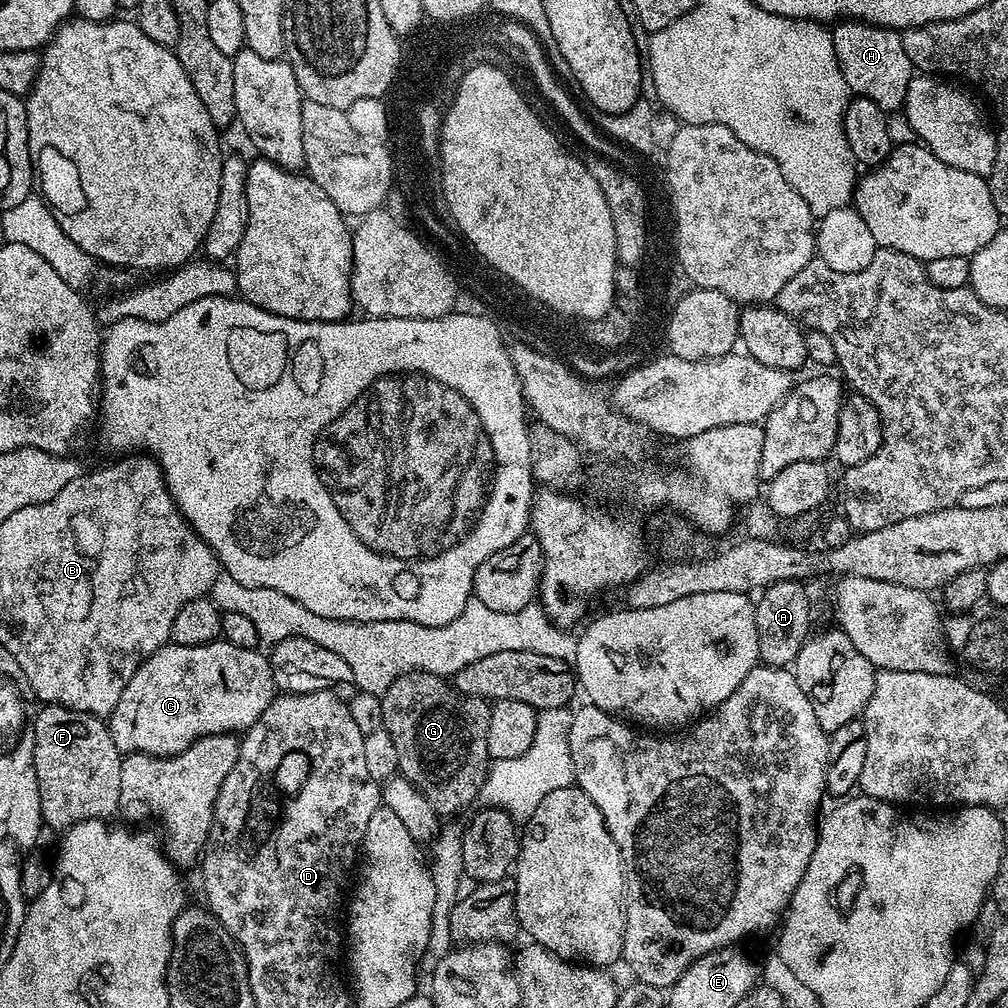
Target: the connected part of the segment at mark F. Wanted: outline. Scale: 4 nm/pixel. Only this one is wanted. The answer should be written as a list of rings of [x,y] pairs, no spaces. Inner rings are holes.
[[[49,704],[41,707],[40,717],[33,722],[30,728],[30,734],[34,738],[34,750],[32,751],[32,765],[34,766],[34,774],[38,782],[38,798],[40,799],[40,819],[45,825],[48,824],[52,828],[60,828],[59,830],[67,830],[76,824],[82,823],[83,820],[103,820],[107,821],[108,816],[117,815],[120,807],[120,790],[119,790],[119,770],[122,754],[114,746],[114,738],[110,734],[107,723],[99,716],[91,716],[85,712],[79,712],[73,708],[64,708],[61,704]]]

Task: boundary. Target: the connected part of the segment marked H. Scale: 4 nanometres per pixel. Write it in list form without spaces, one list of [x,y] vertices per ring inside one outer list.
[[[851,18],[837,23],[831,33],[849,93],[874,102],[885,114],[899,113],[908,103],[910,82],[914,79],[912,63],[906,58],[906,50],[900,41],[901,33],[895,28],[882,28]]]

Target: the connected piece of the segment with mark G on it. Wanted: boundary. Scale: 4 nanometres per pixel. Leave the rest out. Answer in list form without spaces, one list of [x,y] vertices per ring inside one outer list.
[[[405,672],[399,676],[390,687],[382,694],[384,702],[384,726],[383,731],[388,732],[388,736],[392,739],[392,748],[396,751],[396,760],[400,763],[398,768],[399,775],[407,777],[410,783],[420,791],[430,802],[430,806],[441,817],[448,816],[451,812],[456,812],[459,808],[467,806],[471,800],[477,799],[480,783],[484,781],[486,769],[489,767],[488,751],[486,750],[486,730],[490,726],[490,704],[489,701],[478,698],[477,696],[462,696],[456,691],[455,687],[445,677],[435,676],[432,672]]]

